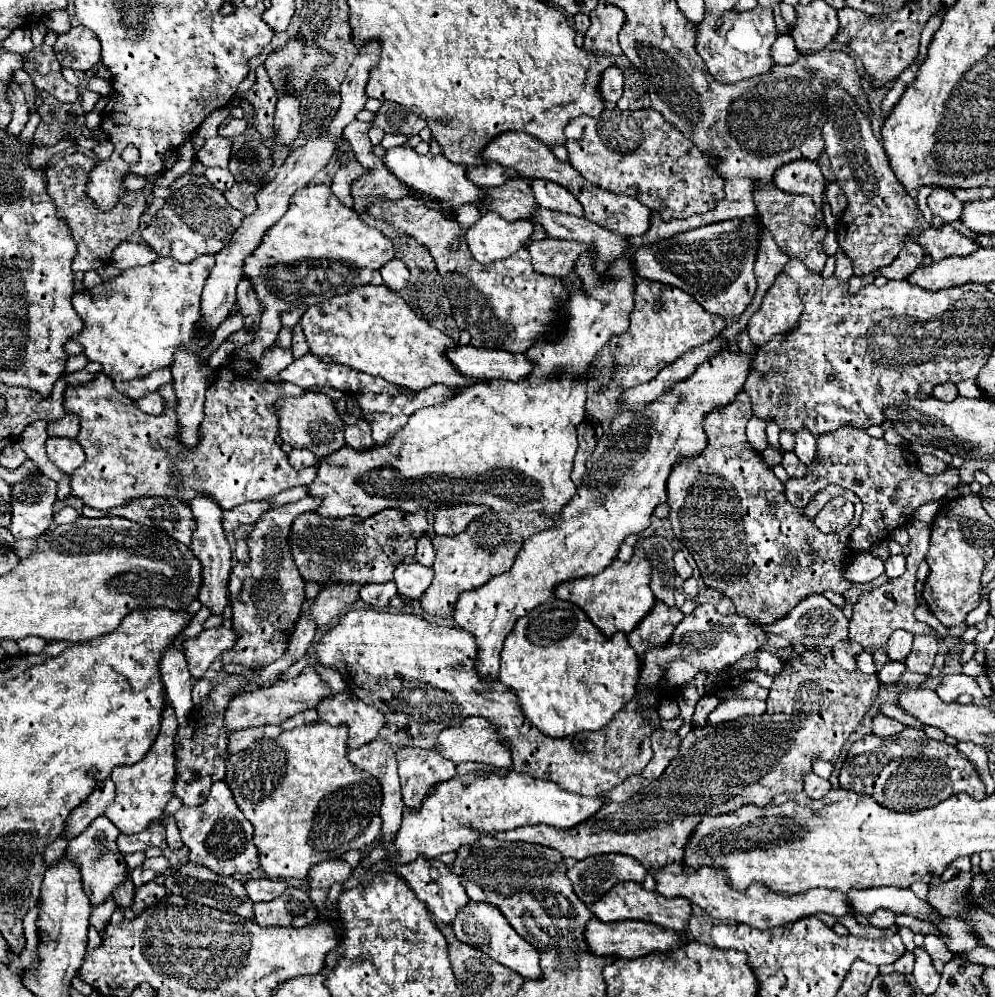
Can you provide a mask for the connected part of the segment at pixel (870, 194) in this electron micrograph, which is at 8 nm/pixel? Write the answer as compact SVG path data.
M836 83L826 85L826 115L828 121L822 127L826 153L830 167L836 173L836 181L842 187L848 205L838 217L838 243L840 249L852 259L854 275L868 275L880 267L890 265L906 237L920 227L918 205L898 183L890 171L884 147L870 129L868 117L860 111L854 97Z

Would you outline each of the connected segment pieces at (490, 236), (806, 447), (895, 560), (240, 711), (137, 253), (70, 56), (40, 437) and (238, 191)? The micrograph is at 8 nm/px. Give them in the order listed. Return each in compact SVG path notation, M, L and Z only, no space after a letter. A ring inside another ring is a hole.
M486 211L466 233L466 243L472 257L478 263L492 263L508 259L514 251L518 251L524 245L524 241L530 239L532 231L532 221L522 219L510 223L502 219L498 213Z
M798 431L794 453L806 467L812 465L816 459L816 439L808 431Z
M902 553L888 557L888 559L884 561L884 565L886 565L886 575L888 575L890 579L900 577L900 575L906 571L906 559L904 559Z
M304 667L302 673L290 681L278 681L272 687L258 687L258 689L236 695L224 713L226 727L230 731L236 731L236 729L244 729L244 727L280 725L282 721L286 721L288 717L292 717L300 711L316 709L318 703L322 703L328 697L332 697L330 687L320 679L320 675L314 671L314 667Z
M120 243L114 249L112 255L112 265L118 269L130 269L130 267L138 267L138 265L150 265L158 259L158 255L146 245L146 243Z
M76 25L70 31L58 35L54 53L62 67L72 67L80 71L88 71L90 67L100 63L98 37L82 25Z
M46 421L32 423L30 427L26 427L26 431L22 433L22 439L18 439L18 443L20 443L20 447L26 451L28 459L34 461L44 475L48 475L50 479L58 481L58 479L62 477L62 471L58 471L58 469L48 461L46 451L44 451L44 443L46 443L46 439L48 439L46 427L48 427Z
M236 183L228 193L226 199L232 207L240 209L244 215L250 215L256 211L256 187L252 183Z

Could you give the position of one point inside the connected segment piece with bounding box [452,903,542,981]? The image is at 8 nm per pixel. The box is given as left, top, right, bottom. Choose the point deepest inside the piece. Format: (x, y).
(481, 925)

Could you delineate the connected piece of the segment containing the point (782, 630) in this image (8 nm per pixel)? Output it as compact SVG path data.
M824 595L806 597L784 619L780 619L776 623L770 623L770 625L762 625L762 629L766 633L780 635L780 637L788 639L792 647L806 647L806 649L834 647L838 641L846 641L848 639L848 619L844 617L842 609L832 605Z

